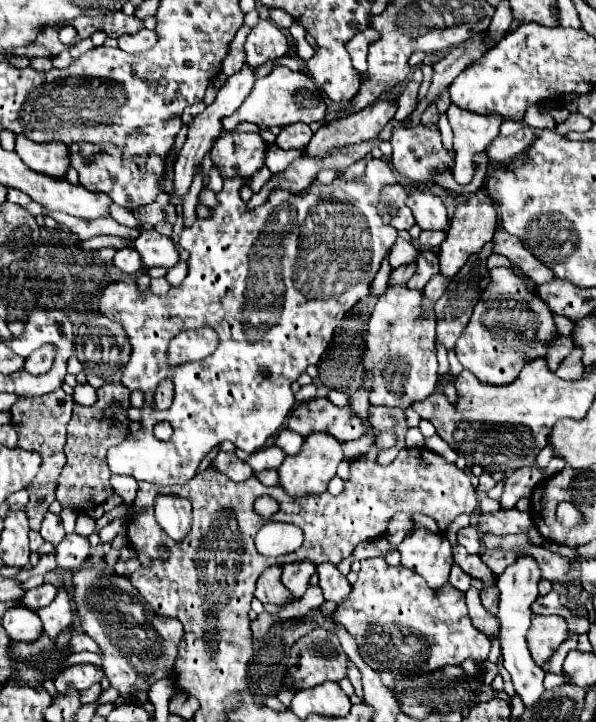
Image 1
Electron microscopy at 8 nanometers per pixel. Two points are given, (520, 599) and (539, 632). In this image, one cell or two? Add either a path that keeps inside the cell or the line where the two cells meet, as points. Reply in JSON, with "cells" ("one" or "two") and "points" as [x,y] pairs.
{"cells":"two","points":[[533,615],[529,631],[526,635],[527,646],[531,651],[531,656],[533,657],[533,660],[538,665],[541,666]]}

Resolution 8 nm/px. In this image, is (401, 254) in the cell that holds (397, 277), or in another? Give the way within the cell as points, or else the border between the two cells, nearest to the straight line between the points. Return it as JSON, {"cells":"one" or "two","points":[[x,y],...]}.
{"cells":"two","points":[[391,271],[395,270],[396,268],[399,268],[400,266],[405,266],[416,261]]}

